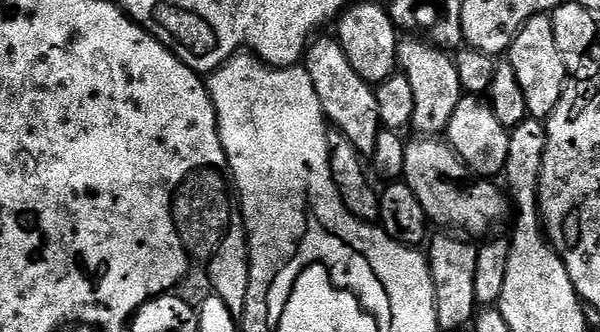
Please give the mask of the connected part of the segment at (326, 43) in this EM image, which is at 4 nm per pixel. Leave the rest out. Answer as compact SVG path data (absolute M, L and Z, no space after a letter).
M315 37L309 43L304 55L304 68L312 76L312 88L316 88L316 96L320 96L326 121L333 129L344 132L344 136L356 144L363 156L373 155L376 136L380 136L384 128L380 108L376 105L376 89L363 80L360 72L356 72L348 56L344 56L344 48L338 43L337 37L322 37Z

